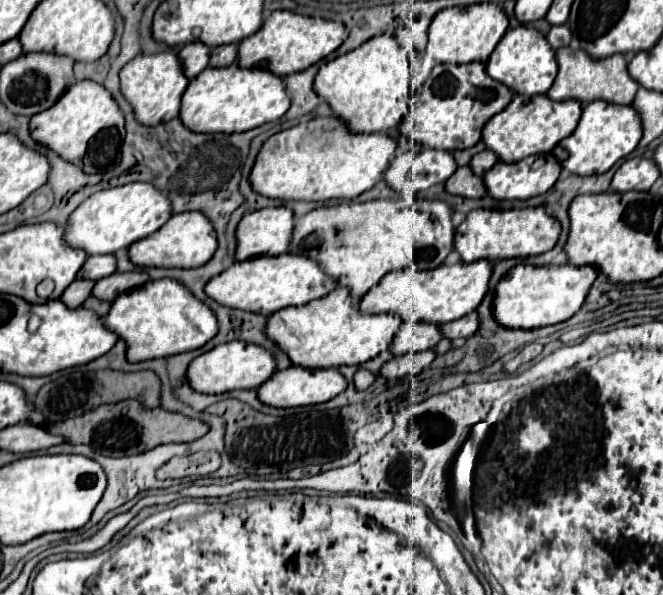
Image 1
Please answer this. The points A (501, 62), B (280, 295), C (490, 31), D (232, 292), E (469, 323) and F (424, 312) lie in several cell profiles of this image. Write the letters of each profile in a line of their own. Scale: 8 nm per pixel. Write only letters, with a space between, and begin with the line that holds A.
A
B D
C
E
F

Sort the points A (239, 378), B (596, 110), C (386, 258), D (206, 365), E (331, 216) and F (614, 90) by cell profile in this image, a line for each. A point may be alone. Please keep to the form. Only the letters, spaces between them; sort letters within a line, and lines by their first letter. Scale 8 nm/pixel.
A D
B
C E
F

